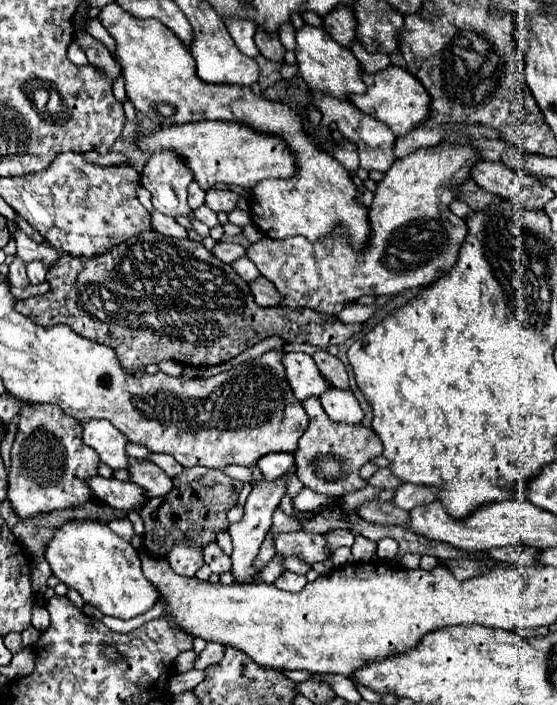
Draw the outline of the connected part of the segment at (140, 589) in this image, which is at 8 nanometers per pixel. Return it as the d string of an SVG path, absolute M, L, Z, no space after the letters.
M64 522L64 526L60 526L54 532L54 538L46 544L44 556L60 582L78 590L84 602L96 606L106 616L130 620L150 610L158 600L158 592L142 574L138 552L128 540L112 532L106 522Z

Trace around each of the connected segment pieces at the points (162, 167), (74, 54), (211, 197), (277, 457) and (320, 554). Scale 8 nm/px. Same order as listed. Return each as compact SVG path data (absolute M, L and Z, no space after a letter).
M156 152L150 156L150 160L144 166L140 184L144 184L144 188L152 194L152 204L158 212L166 214L166 216L188 216L192 220L192 228L200 234L200 236L208 236L210 228L206 224L200 224L194 220L194 214L186 202L188 196L188 184L192 182L192 172L186 168L186 162L182 162L182 158L178 160L178 156L174 152Z
M74 42L68 46L68 58L76 64L76 66L82 66L82 64L88 64L86 60L86 54L82 52L82 48L78 48Z
M206 190L206 206L212 208L214 212L230 212L234 210L236 202L240 200L238 194L230 192L230 190Z
M270 454L270 456L262 456L262 460L258 460L258 470L264 476L264 480L276 480L282 474L288 472L288 468L294 464L294 456L292 454Z
M292 532L292 534L278 534L276 540L278 554L292 554L304 560L306 564L322 562L328 556L324 554L324 536L308 534L308 532Z

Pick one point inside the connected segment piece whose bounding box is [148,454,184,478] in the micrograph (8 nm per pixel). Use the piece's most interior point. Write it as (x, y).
(165, 461)

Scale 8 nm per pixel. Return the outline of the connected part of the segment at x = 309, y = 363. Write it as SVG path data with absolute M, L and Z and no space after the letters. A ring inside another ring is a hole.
M286 352L282 364L286 368L286 378L290 382L296 400L306 400L308 396L320 396L322 392L332 388L330 382L322 378L318 366L308 354Z

